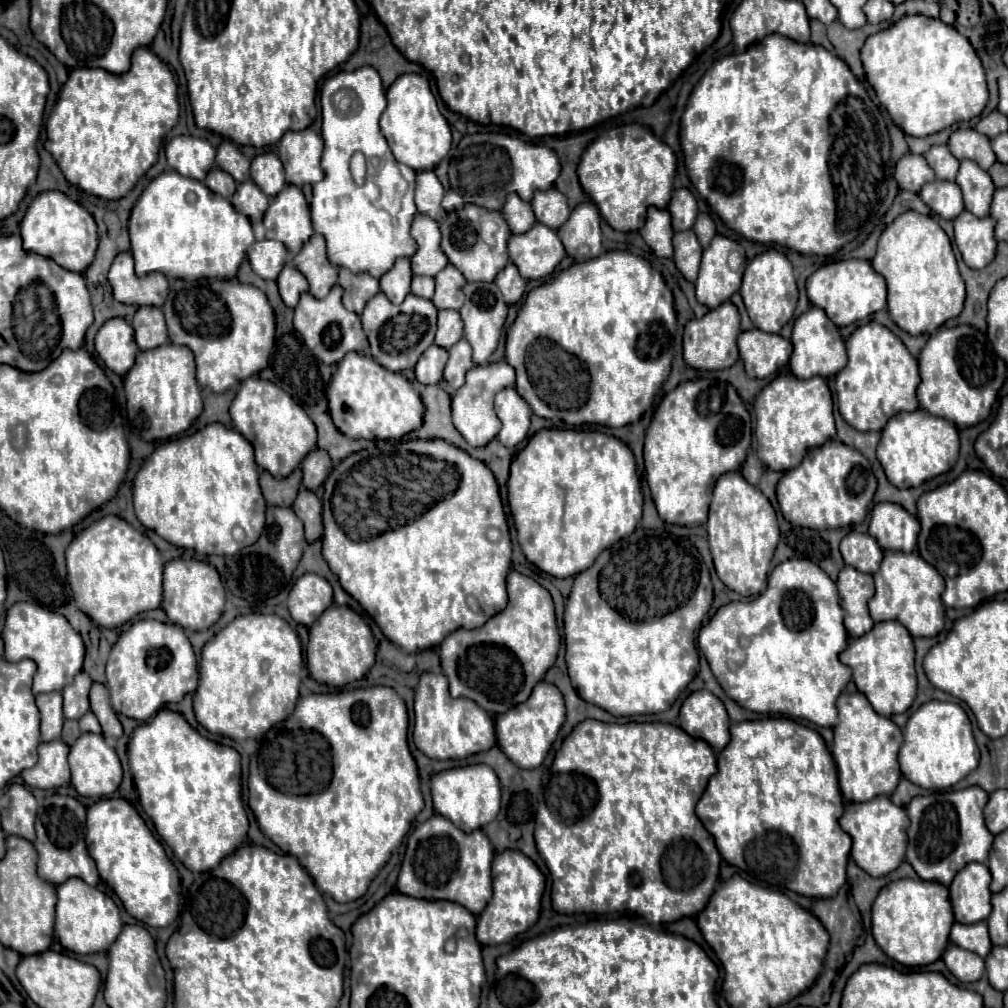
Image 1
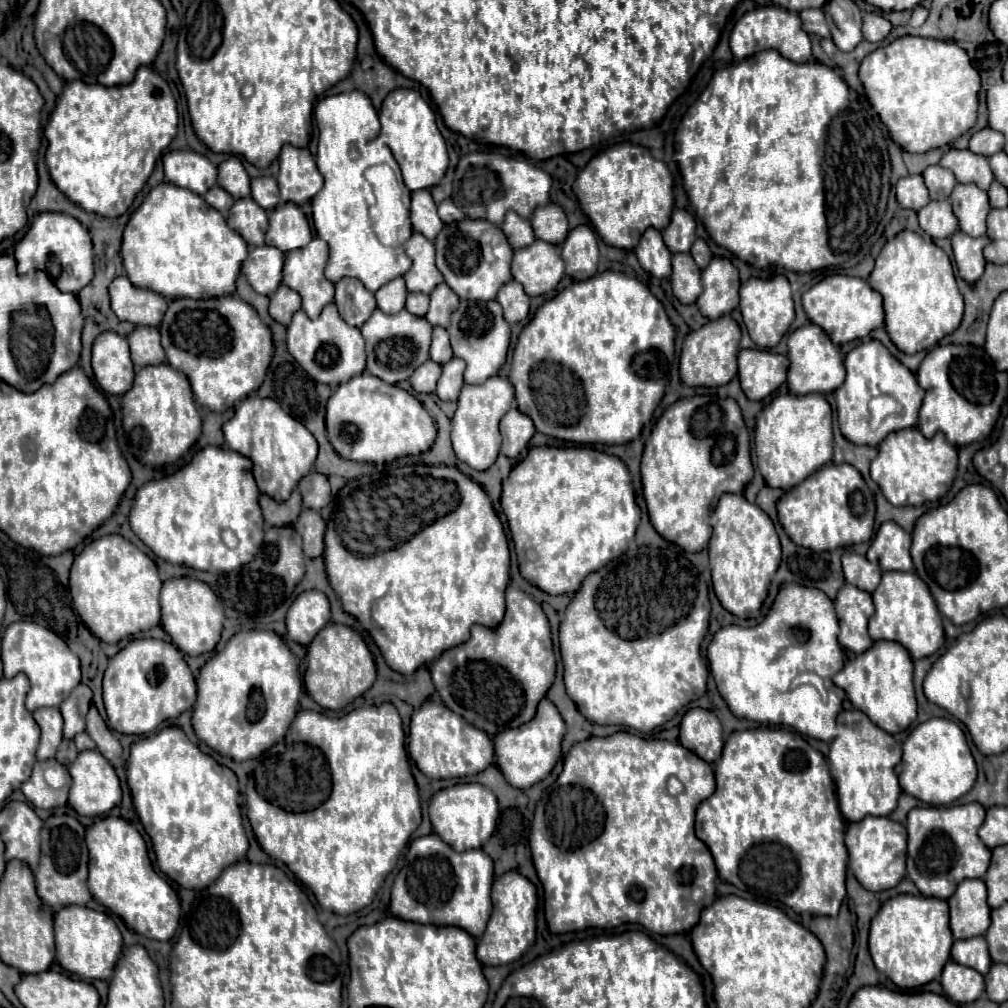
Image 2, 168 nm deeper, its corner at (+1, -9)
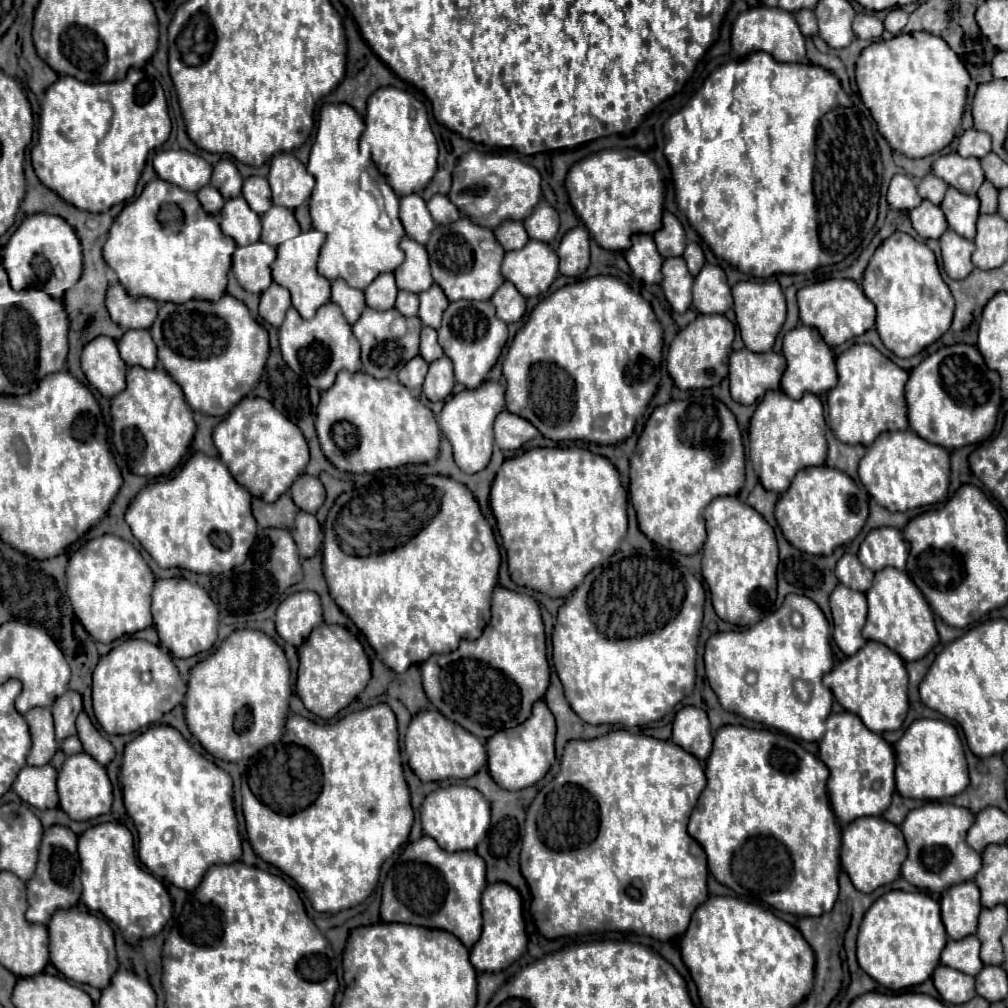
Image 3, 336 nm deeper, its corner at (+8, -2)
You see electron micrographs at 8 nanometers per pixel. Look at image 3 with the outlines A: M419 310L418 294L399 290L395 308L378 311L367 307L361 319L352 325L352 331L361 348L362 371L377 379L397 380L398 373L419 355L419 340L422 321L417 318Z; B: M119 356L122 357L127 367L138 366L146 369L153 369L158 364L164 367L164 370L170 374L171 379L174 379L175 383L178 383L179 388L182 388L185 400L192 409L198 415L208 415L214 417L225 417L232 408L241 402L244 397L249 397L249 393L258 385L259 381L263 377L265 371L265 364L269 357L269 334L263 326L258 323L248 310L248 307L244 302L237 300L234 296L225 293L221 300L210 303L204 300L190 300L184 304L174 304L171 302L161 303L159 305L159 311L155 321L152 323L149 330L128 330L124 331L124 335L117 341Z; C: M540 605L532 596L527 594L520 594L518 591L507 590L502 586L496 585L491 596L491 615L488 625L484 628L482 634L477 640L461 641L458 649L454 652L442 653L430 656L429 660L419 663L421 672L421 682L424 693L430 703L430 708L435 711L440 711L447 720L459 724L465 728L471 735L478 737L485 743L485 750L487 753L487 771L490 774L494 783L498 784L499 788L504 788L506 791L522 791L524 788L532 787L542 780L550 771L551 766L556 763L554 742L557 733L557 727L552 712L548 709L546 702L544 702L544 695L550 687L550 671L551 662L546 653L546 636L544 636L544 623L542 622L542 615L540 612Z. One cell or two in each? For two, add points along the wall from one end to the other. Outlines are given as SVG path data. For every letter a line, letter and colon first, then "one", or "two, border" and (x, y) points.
A: two, border (395, 306), (407, 317), (416, 316)
B: two, border (149, 330), (151, 339), (156, 347), (156, 360), (158, 363)
C: two, border (542, 699), (531, 707), (529, 718), (524, 722), (496, 731), (484, 742)

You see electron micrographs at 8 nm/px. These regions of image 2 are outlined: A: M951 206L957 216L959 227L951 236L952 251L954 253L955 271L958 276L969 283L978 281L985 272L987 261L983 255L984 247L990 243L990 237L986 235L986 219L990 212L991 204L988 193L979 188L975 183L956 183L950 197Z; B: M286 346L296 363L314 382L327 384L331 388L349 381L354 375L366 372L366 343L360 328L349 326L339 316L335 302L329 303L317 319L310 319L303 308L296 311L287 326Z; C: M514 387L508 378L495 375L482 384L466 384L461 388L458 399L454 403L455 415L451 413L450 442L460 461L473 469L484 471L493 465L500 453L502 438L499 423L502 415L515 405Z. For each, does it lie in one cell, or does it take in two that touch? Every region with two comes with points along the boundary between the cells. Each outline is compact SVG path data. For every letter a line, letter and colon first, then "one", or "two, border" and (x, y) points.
A: two, border (958, 230), (960, 229), (972, 236), (985, 235)
B: one
C: one

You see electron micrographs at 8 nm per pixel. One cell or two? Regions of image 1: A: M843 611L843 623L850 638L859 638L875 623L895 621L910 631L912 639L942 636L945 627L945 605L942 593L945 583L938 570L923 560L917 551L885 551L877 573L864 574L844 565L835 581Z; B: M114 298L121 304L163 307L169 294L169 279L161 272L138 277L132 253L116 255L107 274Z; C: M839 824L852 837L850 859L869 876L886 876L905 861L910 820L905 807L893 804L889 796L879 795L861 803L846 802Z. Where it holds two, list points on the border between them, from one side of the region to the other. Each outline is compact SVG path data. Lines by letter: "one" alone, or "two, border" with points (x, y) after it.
A: two, border (873, 575), (874, 593), (867, 601), (867, 607), (869, 616), (875, 622)
B: one
C: one

